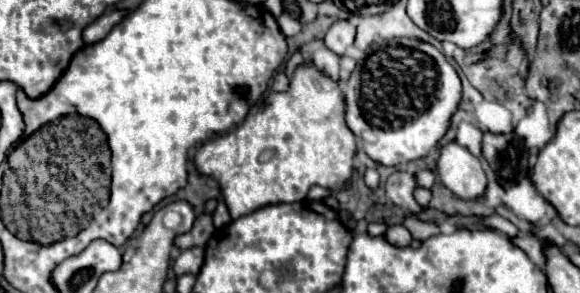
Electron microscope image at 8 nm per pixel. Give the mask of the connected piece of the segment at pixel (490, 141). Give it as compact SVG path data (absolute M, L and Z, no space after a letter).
M484 133L482 157L502 187L514 183L514 175L528 171L528 149L516 133Z

